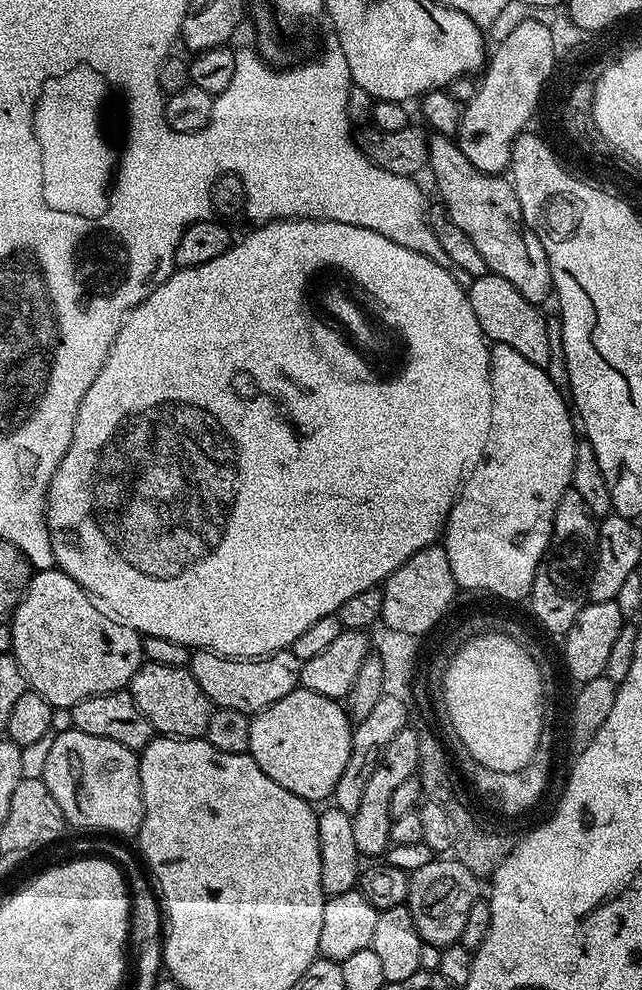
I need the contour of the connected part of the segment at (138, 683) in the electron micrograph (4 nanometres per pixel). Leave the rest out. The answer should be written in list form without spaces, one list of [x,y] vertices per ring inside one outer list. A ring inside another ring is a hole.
[[[145,662],[140,665],[126,691],[134,698],[134,706],[146,714],[146,722],[161,736],[178,736],[181,740],[203,737],[206,722],[210,722],[213,710],[211,704],[202,694],[202,686],[194,682],[187,667],[175,668]]]

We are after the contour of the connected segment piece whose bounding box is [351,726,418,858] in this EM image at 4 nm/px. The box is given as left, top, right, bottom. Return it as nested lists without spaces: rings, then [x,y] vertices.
[[[409,726],[398,730],[398,734],[394,734],[394,738],[390,741],[390,746],[386,746],[386,754],[382,754],[382,762],[378,762],[378,770],[374,770],[366,790],[362,793],[362,803],[351,816],[354,826],[354,846],[358,846],[361,857],[380,858],[387,853],[392,844],[390,826],[394,819],[391,814],[391,798],[394,790],[401,786],[402,782],[417,775],[417,766],[418,734],[415,727]]]

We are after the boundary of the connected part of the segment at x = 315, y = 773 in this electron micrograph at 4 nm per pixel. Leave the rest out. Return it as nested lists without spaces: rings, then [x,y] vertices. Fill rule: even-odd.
[[[298,686],[286,698],[278,698],[278,702],[255,713],[251,722],[247,753],[258,762],[262,774],[303,800],[327,801],[331,797],[342,770],[346,770],[346,758],[350,758],[354,727],[341,701]]]

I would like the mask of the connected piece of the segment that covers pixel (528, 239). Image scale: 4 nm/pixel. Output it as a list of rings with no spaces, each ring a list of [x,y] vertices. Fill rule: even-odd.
[[[439,134],[429,135],[426,168],[432,171],[432,180],[440,191],[439,203],[454,226],[478,246],[489,273],[506,278],[531,304],[543,305],[543,300],[554,292],[546,250],[542,250],[542,242],[538,242],[534,230],[524,220],[511,179],[478,170],[462,154],[453,137]]]

